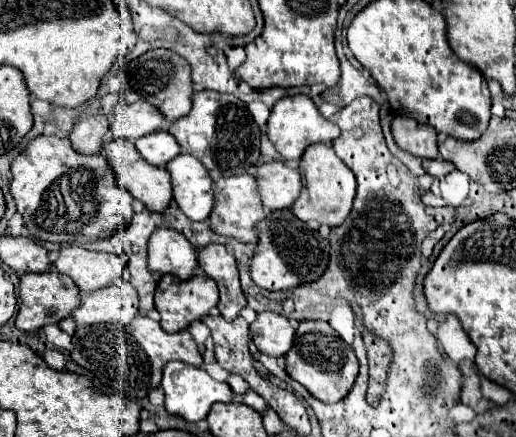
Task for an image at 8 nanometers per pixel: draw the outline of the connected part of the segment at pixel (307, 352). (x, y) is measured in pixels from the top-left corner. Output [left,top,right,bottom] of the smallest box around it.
[285,322,357,404]

